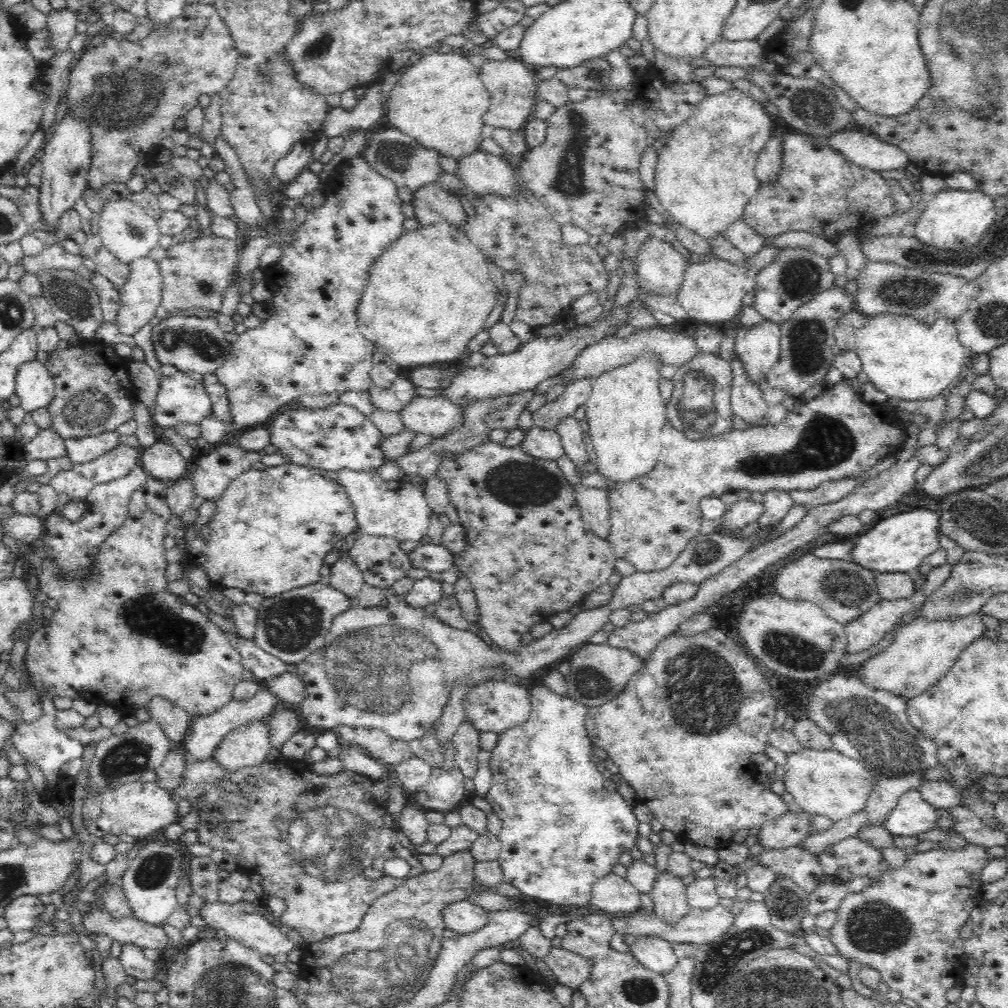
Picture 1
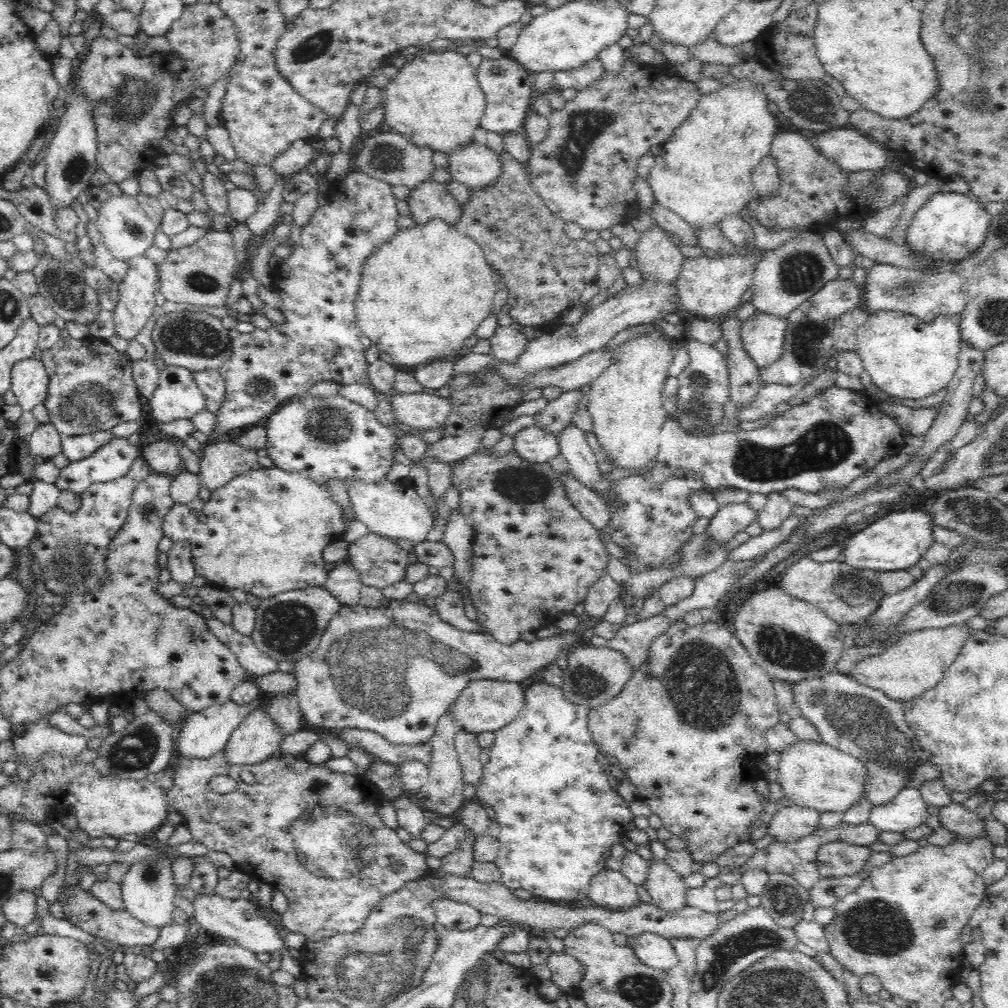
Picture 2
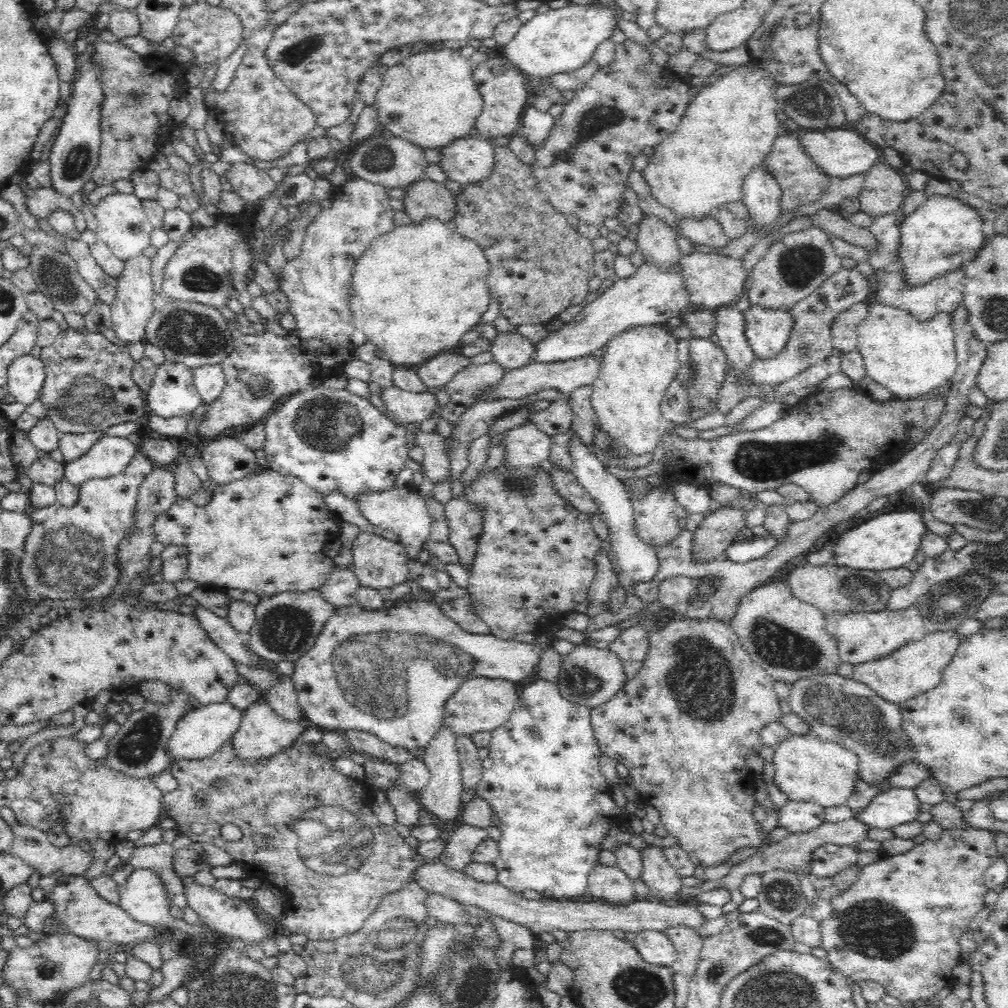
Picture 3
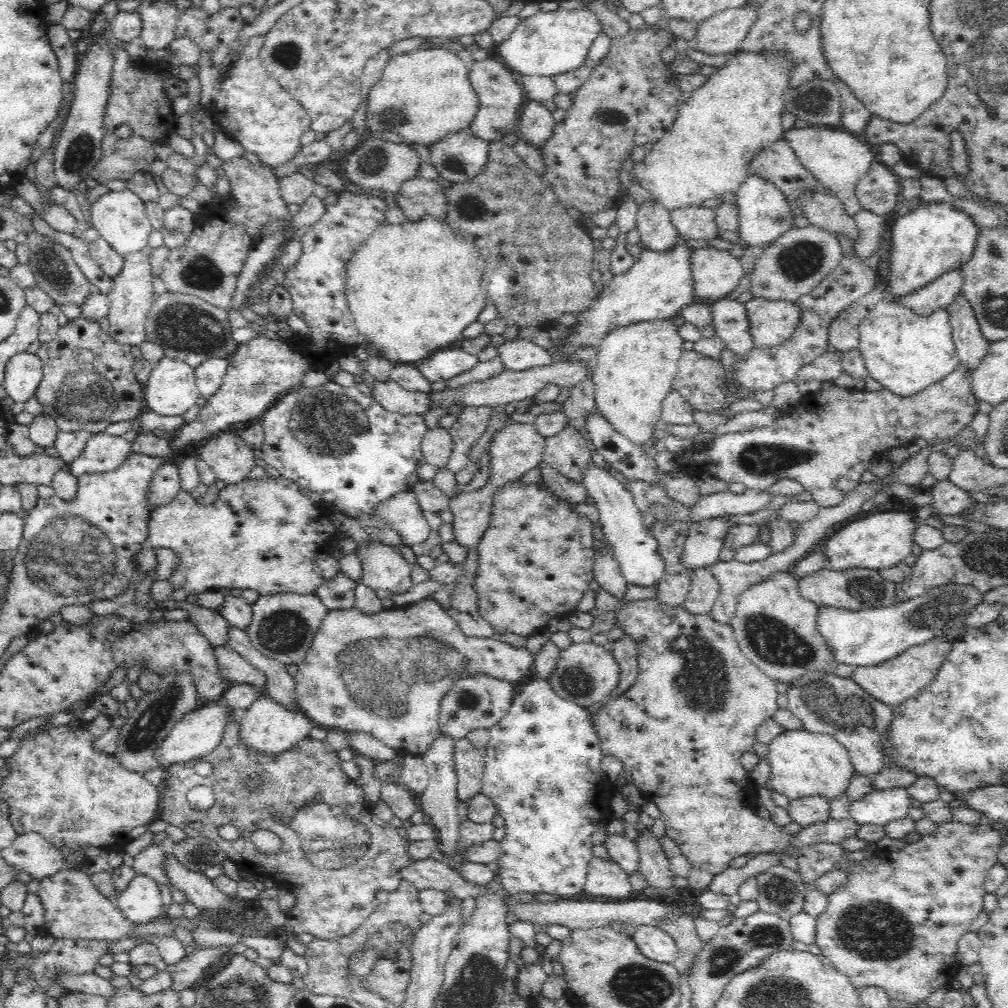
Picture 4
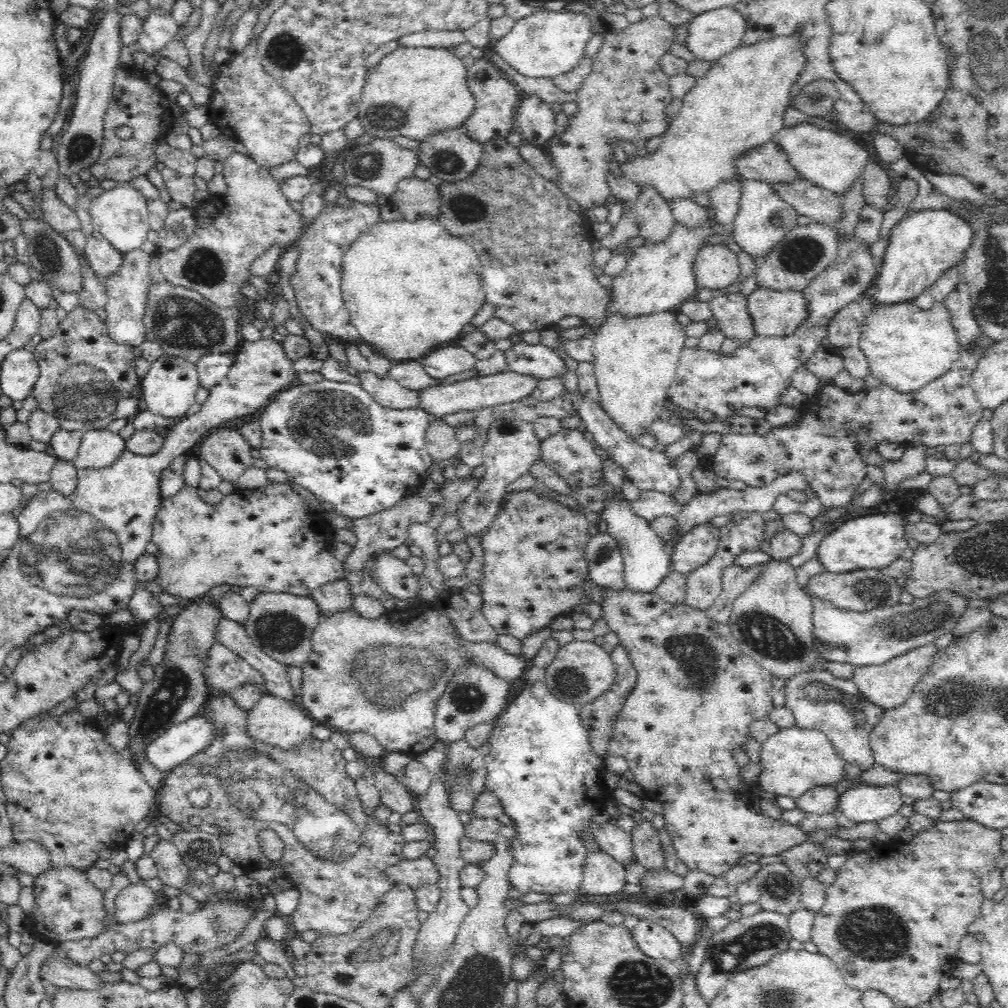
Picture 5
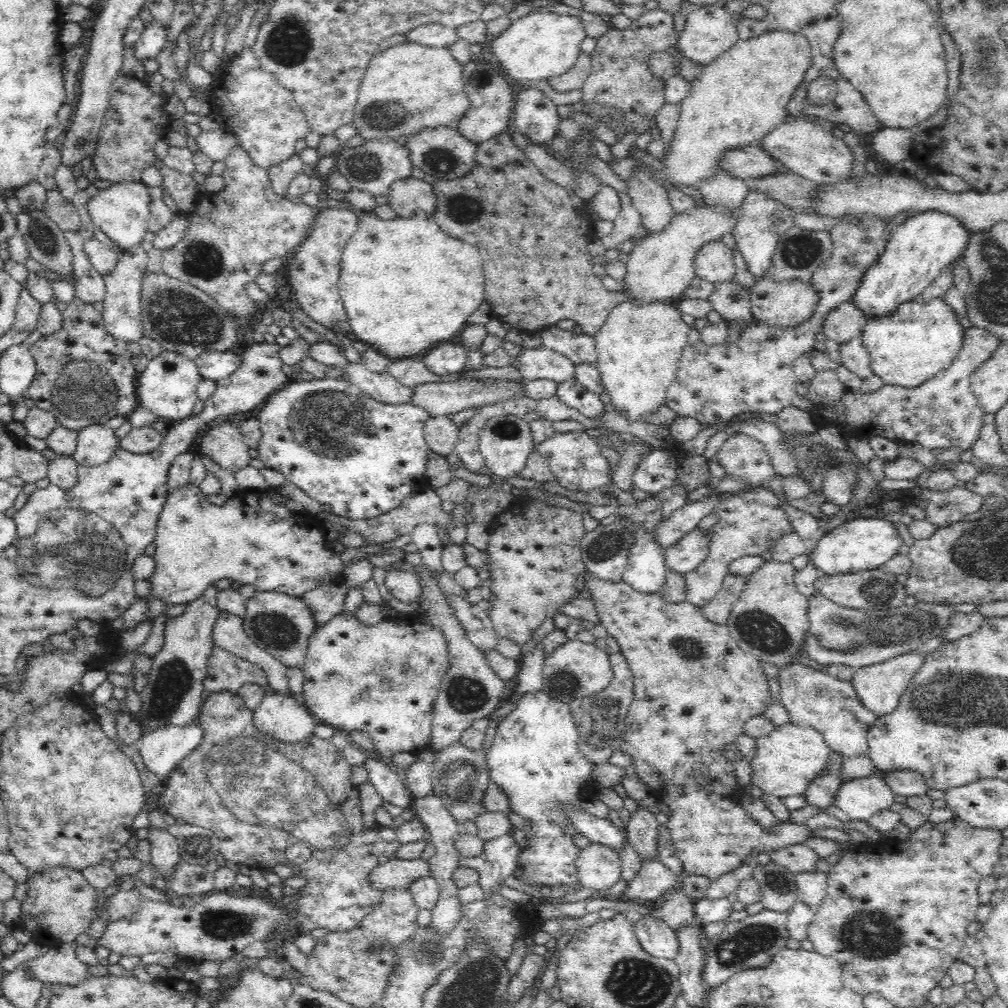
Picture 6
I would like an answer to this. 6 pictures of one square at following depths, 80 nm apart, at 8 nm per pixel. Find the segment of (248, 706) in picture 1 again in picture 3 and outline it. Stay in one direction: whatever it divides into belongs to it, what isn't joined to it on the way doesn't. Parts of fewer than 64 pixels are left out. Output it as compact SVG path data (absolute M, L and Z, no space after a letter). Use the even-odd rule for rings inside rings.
M230 701L216 702L206 706L189 710L178 722L174 734L168 742L168 755L172 760L188 759L200 760L211 757L222 748L242 722L244 710L236 708Z

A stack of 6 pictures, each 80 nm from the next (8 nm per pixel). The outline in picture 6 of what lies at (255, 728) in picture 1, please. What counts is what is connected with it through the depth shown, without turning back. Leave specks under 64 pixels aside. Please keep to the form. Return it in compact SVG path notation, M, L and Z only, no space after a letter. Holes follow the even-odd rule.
M264 695L253 710L253 723L260 733L280 742L296 743L313 734L316 718L295 695Z

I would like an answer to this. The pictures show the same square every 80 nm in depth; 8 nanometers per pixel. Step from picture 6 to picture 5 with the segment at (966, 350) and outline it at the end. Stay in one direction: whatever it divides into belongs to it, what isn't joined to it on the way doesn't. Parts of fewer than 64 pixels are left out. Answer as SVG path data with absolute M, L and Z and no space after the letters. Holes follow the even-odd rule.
M981 335L974 345L975 348L965 351L960 359L952 365L949 372L934 380L921 390L902 393L886 385L871 390L864 389L856 394L838 388L834 384L824 388L820 394L809 396L800 408L800 418L789 425L773 426L764 436L760 434L726 433L722 435L722 442L718 452L707 461L710 468L720 478L731 483L745 482L747 486L760 488L776 480L778 476L799 472L804 475L808 489L820 499L823 506L828 509L841 507L850 503L856 488L866 476L866 462L862 460L858 445L867 444L876 448L884 442L907 446L923 444L927 447L961 445L971 442L974 425L982 418L984 409L972 389L972 376L976 371L980 358L988 352L988 348L995 344L992 339Z

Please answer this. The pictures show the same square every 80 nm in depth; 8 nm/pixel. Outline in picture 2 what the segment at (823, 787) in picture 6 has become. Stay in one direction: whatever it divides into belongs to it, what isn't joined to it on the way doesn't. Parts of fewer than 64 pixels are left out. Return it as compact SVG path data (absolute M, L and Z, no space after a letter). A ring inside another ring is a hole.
M785 803L769 823L768 835L774 837L774 843L801 840L817 831L820 816L812 808Z

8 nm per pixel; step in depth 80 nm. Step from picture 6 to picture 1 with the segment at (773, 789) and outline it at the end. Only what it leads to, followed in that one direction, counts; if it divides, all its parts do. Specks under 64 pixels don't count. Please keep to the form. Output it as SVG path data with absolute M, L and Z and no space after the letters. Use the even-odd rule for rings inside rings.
M802 748L786 756L783 778L787 792L792 794L792 804L811 815L820 815L833 822L858 814L867 807L868 798L875 790L876 777L864 766L864 762L844 756L836 749L816 750Z

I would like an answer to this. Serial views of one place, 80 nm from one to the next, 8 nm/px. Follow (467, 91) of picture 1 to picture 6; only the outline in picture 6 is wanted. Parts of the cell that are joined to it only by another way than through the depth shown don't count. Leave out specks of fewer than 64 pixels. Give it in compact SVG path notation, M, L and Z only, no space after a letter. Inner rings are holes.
M403 41L386 48L371 58L360 84L358 102L355 106L354 121L358 135L369 140L393 139L396 136L412 136L426 128L455 126L470 109L470 99L464 91L463 67L448 48L424 46L417 42Z

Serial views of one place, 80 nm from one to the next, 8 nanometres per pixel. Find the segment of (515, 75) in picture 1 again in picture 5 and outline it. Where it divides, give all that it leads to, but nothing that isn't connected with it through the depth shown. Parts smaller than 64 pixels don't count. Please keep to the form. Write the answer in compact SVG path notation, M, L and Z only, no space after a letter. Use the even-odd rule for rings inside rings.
M484 58L476 59L474 64L467 68L466 82L476 99L475 112L464 124L468 136L482 144L494 138L507 138L515 129L513 122L522 97L520 90L507 79L501 69Z

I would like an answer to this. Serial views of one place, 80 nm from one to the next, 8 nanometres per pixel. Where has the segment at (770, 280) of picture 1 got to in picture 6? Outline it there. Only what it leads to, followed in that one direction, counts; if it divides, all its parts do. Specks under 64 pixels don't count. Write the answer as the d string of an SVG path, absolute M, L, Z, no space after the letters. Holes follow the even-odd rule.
M794 225L788 229L788 232L784 232L784 236L780 236L780 242L772 257L773 265L765 272L765 276L785 282L788 280L809 282L814 272L830 260L832 252L833 242L830 231L807 230Z

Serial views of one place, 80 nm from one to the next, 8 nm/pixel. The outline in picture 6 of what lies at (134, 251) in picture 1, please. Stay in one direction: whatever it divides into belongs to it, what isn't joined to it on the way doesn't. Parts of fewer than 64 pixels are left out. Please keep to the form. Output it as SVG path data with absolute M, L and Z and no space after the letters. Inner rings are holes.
M143 181L112 183L107 189L99 189L98 194L87 202L87 209L94 226L120 248L140 245L149 228L149 204L152 196L149 187Z

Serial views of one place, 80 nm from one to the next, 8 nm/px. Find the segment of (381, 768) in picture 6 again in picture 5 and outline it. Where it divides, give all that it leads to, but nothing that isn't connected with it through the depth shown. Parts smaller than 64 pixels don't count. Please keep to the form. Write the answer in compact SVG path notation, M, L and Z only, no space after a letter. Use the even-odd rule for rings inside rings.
M382 764L374 766L376 786L381 795L381 803L391 812L406 814L414 809L416 796L411 794L394 774L388 774Z

